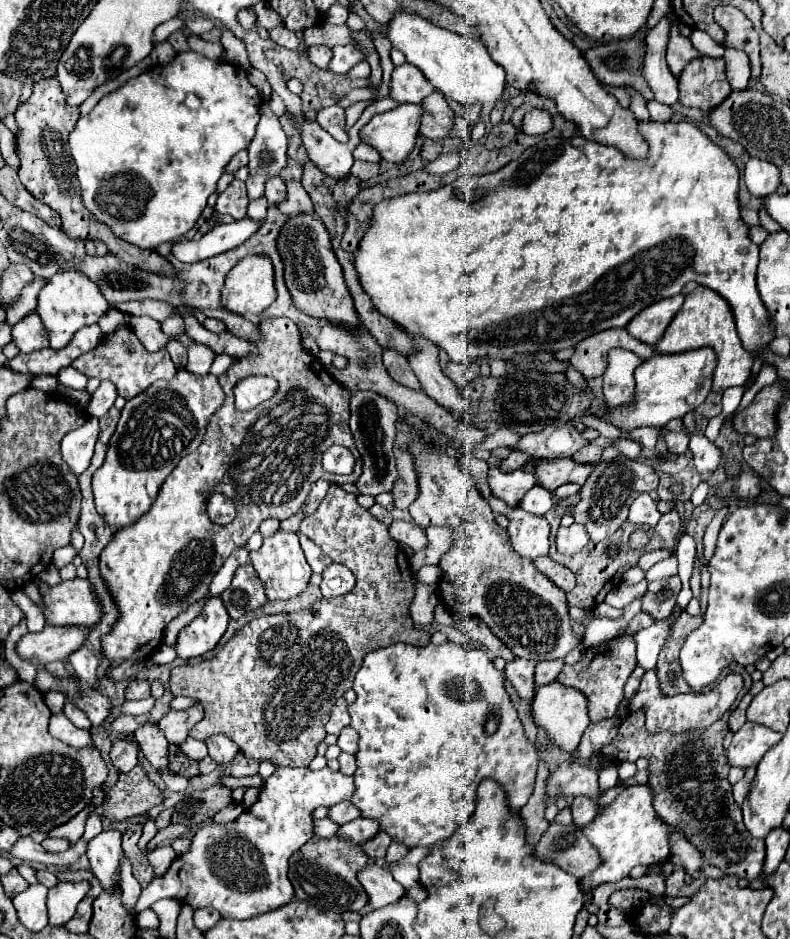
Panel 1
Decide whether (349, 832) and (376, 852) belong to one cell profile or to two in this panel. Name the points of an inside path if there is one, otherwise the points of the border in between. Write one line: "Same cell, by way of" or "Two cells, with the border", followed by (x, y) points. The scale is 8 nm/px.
Two cells, with the border (361, 845), (364, 844), (366, 841), (373, 839), (381, 830)

